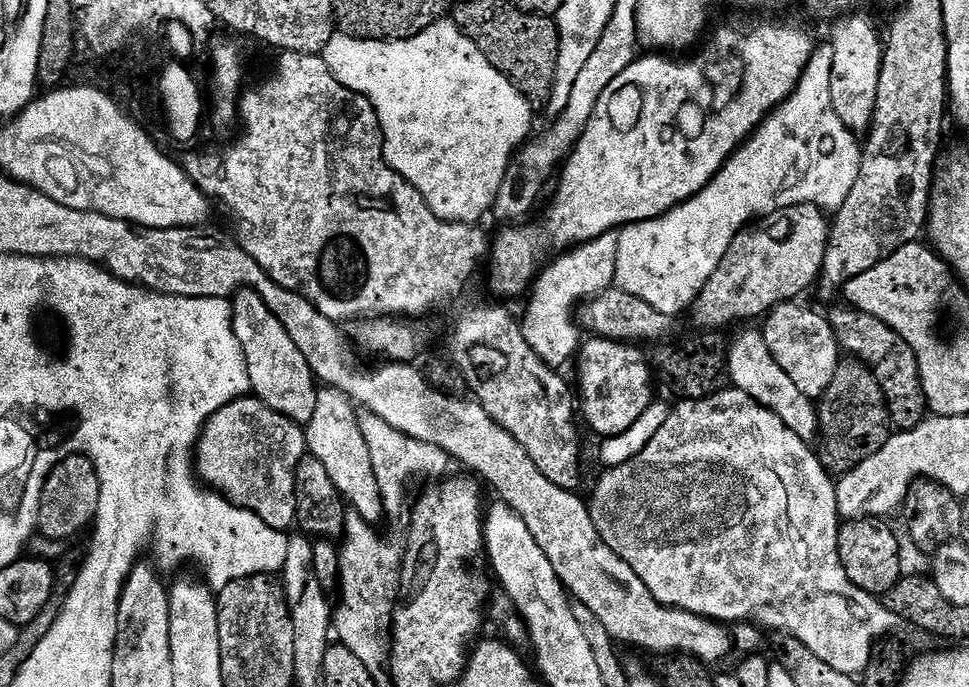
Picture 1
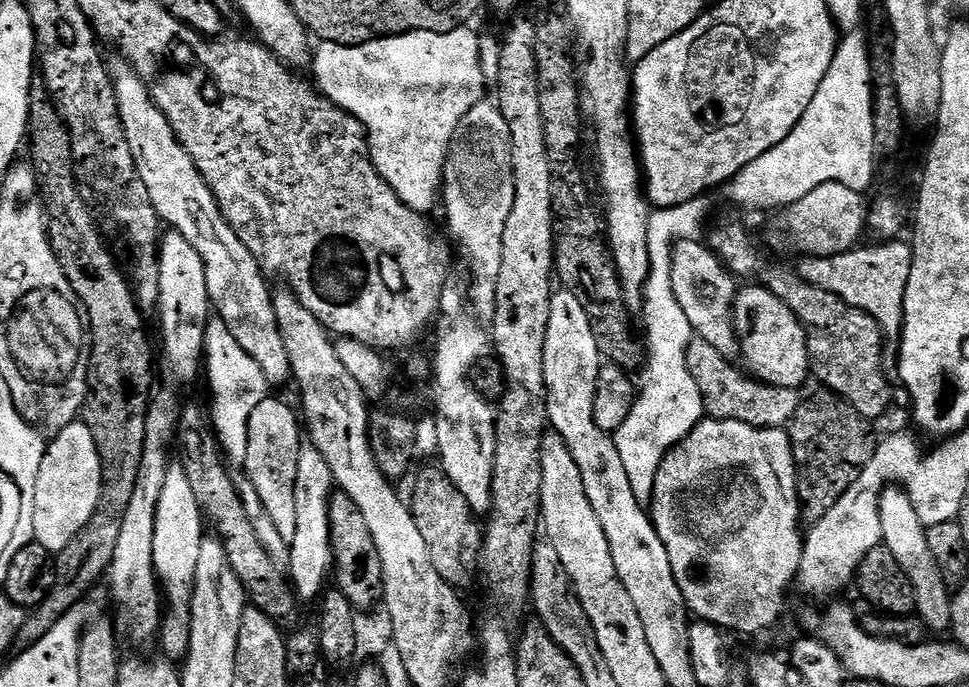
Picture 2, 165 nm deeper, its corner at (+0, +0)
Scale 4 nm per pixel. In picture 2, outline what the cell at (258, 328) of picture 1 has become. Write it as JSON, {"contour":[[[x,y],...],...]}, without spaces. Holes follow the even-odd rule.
{"contour":[[[121,58],[114,59],[110,79],[116,97],[116,110],[120,114],[120,124],[124,128],[124,140],[134,158],[135,175],[144,186],[144,195],[152,204],[156,215],[169,229],[181,232],[198,250],[202,266],[206,270],[208,298],[219,319],[226,322],[230,334],[262,366],[269,385],[284,384],[293,379],[290,358],[278,330],[276,315],[272,309],[272,292],[264,279],[260,264],[242,246],[238,234],[221,214],[218,202],[202,174],[178,142],[168,118],[151,100],[146,85],[135,70]]]}

